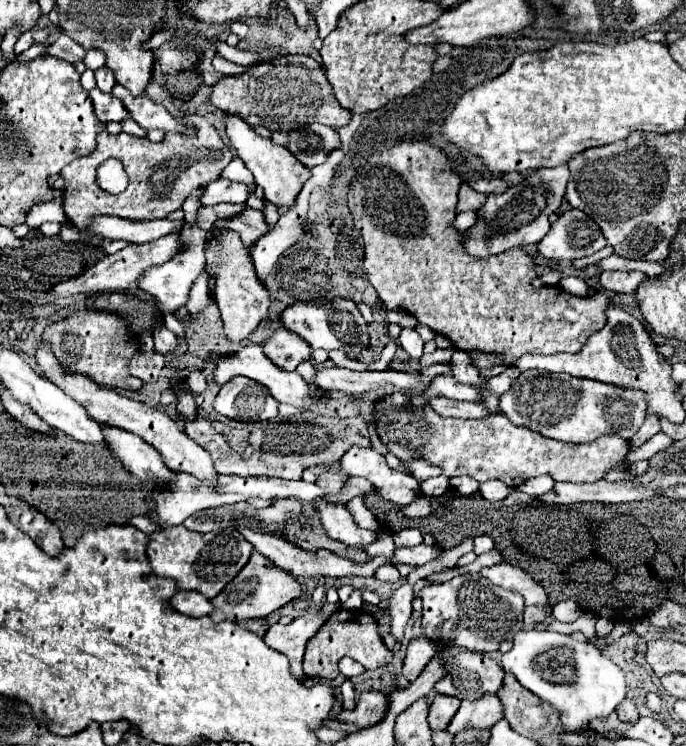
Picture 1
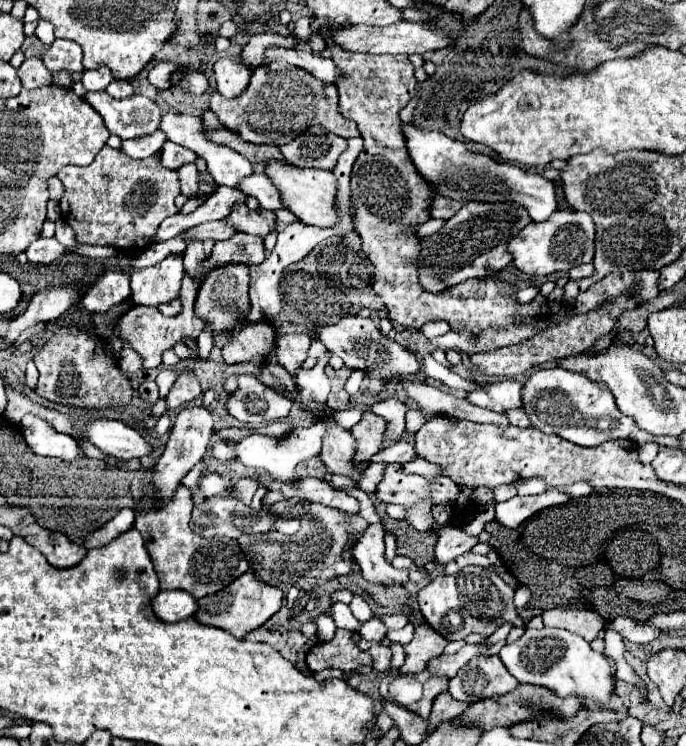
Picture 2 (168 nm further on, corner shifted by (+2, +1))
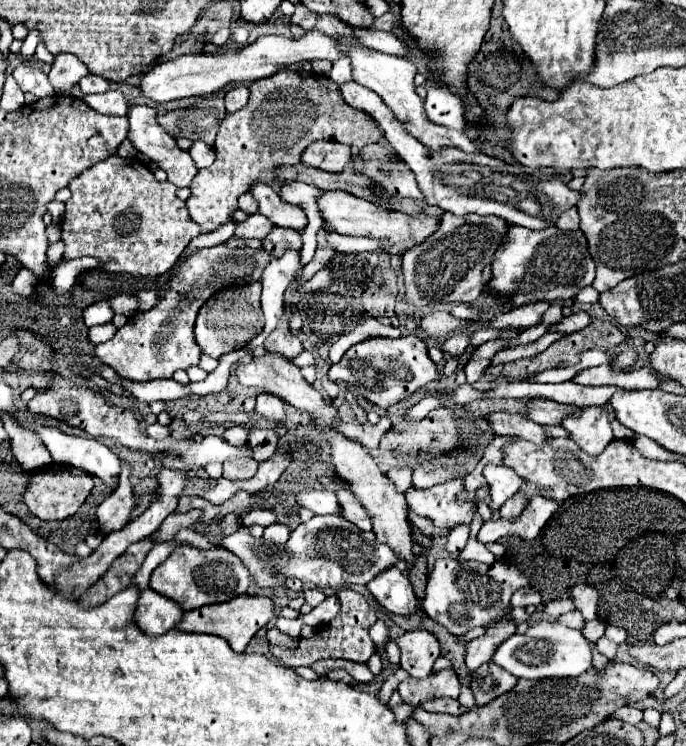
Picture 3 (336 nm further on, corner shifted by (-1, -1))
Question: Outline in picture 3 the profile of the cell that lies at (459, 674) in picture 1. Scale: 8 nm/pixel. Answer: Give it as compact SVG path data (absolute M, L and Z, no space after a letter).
M485 663L471 677L471 691L477 705L487 705L495 697L511 691L517 683L515 675L509 675L505 669L495 667L495 663Z

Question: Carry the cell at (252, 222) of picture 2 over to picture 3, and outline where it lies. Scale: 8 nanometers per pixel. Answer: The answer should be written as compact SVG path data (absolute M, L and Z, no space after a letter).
M275 225L273 231L269 231L269 235L265 239L275 245L275 255L283 255L283 251L287 251L287 249L301 249L299 233L289 227Z

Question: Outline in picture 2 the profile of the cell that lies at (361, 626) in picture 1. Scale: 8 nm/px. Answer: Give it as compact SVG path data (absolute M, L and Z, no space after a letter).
M338 629L332 641L318 643L308 651L306 665L314 673L330 667L350 673L350 671L356 671L358 667L372 665L372 657L370 653L364 653L354 645L350 631Z

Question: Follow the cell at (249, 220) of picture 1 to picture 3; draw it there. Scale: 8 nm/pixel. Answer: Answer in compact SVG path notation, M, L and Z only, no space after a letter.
M231 239L227 243L215 245L211 249L201 249L189 255L187 261L179 263L179 271L173 281L161 289L161 303L141 315L129 319L127 325L117 329L117 333L97 345L95 355L113 367L121 377L133 381L151 381L161 377L171 377L177 369L187 369L199 363L201 349L197 347L193 325L201 305L217 291L229 285L243 285L259 281L261 271L271 261L271 255L255 239Z

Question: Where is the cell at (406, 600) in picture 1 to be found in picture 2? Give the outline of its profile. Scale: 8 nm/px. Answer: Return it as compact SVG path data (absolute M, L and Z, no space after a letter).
M392 643L390 651L392 651L392 665L390 665L390 669L400 669L404 665L404 659L406 659L404 647L400 643Z

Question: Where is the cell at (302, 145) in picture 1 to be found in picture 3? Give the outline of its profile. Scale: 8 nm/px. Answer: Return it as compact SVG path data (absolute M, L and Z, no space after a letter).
M323 139L323 141L311 143L305 149L305 153L301 155L301 163L315 167L315 169L339 173L351 161L351 157L353 157L353 153L351 153L349 145L341 145L341 143Z

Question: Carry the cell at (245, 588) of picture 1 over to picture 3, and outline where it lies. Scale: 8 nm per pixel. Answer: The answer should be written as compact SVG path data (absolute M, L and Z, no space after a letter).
M237 595L237 599L231 599L229 603L213 603L209 607L199 607L193 611L187 611L177 625L179 631L191 631L191 633L211 633L219 635L229 641L231 649L241 653L245 651L251 637L267 625L275 617L275 605L269 597L253 597L253 595Z

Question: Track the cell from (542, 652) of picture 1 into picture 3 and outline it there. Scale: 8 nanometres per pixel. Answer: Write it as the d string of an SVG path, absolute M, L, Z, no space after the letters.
M535 621L533 625L529 625L525 635L513 635L507 641L503 641L493 655L493 661L505 671L513 673L515 677L565 679L565 677L577 677L585 673L589 667L593 667L591 657L593 653L589 641L583 637L581 631L569 629L553 621Z

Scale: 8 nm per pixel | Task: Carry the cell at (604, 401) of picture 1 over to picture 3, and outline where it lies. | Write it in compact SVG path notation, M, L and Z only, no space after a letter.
M581 407L577 415L563 419L561 427L589 455L599 455L615 439L605 407Z

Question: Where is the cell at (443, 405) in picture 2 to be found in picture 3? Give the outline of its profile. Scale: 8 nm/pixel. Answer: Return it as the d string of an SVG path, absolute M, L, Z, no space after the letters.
M493 413L493 415L489 415L489 429L495 435L517 435L517 437L533 441L537 445L547 439L541 425L529 421L527 417L523 417L519 413Z

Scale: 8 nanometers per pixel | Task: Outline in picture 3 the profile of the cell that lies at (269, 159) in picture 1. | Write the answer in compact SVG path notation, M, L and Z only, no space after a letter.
M343 189L321 191L321 195L317 197L317 205L323 223L329 225L339 235L387 237L391 241L391 249L387 251L389 255L403 255L407 249L415 247L417 243L423 243L433 231L437 231L437 223L439 223L439 219L429 215L405 215L399 211L383 211L371 201L359 199L353 193L347 193Z

